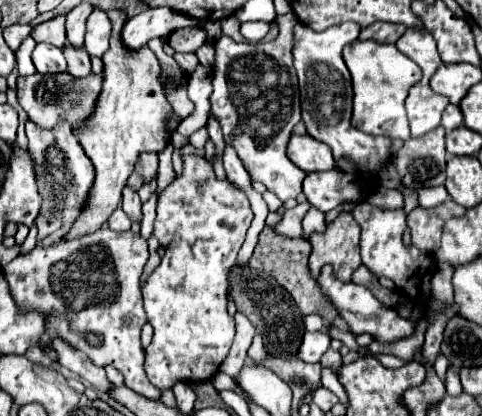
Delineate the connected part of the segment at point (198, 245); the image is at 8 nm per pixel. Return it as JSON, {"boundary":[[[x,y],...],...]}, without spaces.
{"boundary":[[[200,154],[182,156],[182,174],[158,194],[158,216],[154,220],[154,236],[164,248],[160,266],[146,280],[144,310],[148,322],[154,328],[152,344],[146,348],[144,370],[148,380],[164,390],[172,388],[176,382],[202,382],[218,372],[220,362],[226,358],[234,340],[234,318],[226,310],[228,276],[236,264],[236,254],[244,242],[246,230],[254,218],[248,198],[242,190],[232,186],[228,180],[216,180],[212,164]]]}

